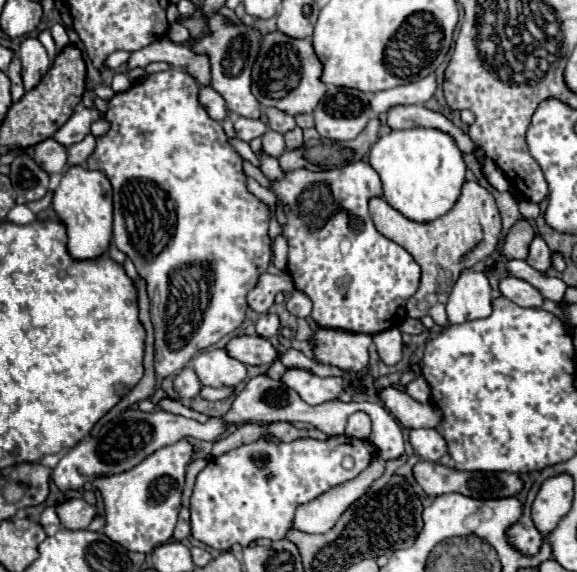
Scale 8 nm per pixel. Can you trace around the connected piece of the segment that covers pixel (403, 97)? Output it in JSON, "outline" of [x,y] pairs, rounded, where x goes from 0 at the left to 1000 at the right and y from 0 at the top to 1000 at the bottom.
{"outline":[[[742,131],[738,138],[728,138],[721,145],[707,145],[697,152],[648,163],[645,177],[641,177],[641,191],[655,201],[655,198],[669,198],[672,187],[738,180],[752,159],[756,159],[756,138],[752,138],[752,131]]]}

